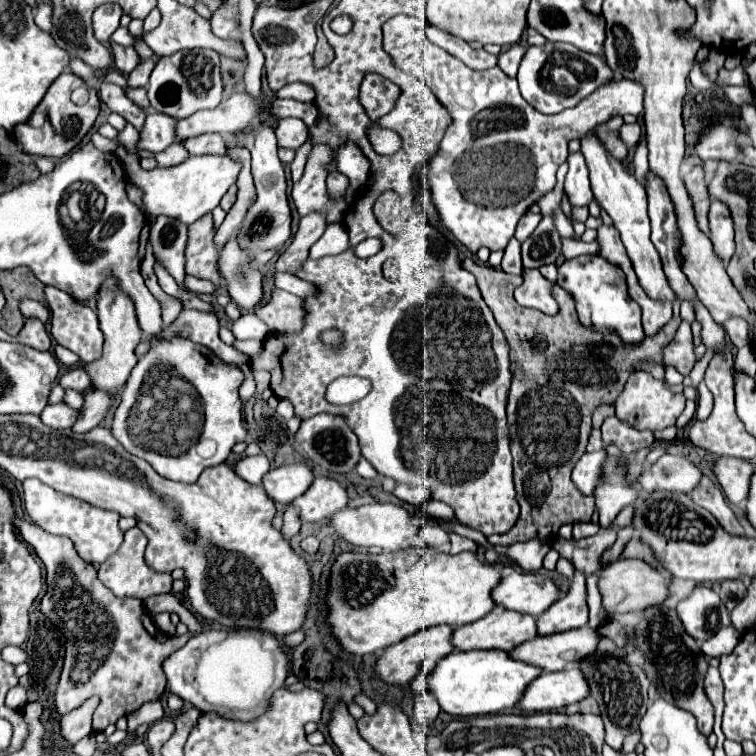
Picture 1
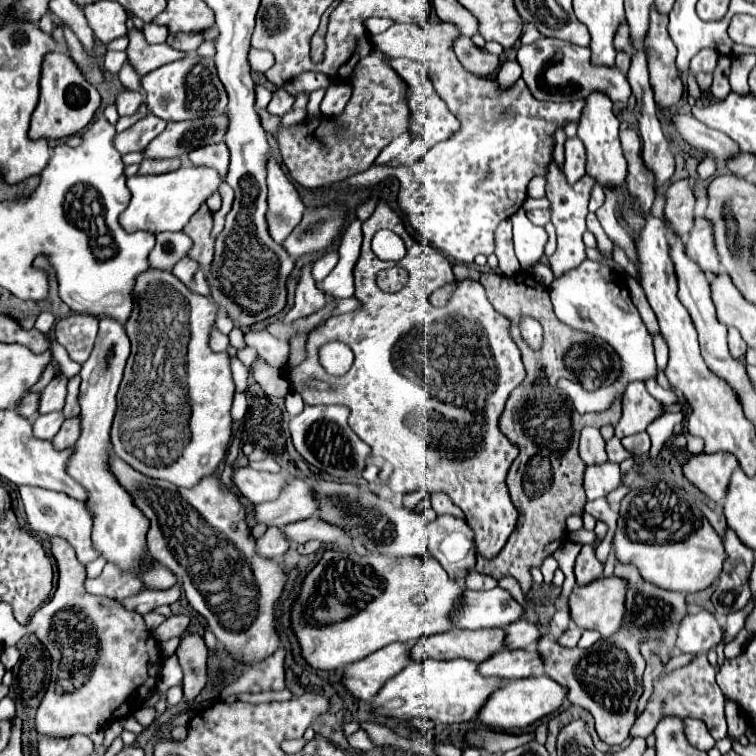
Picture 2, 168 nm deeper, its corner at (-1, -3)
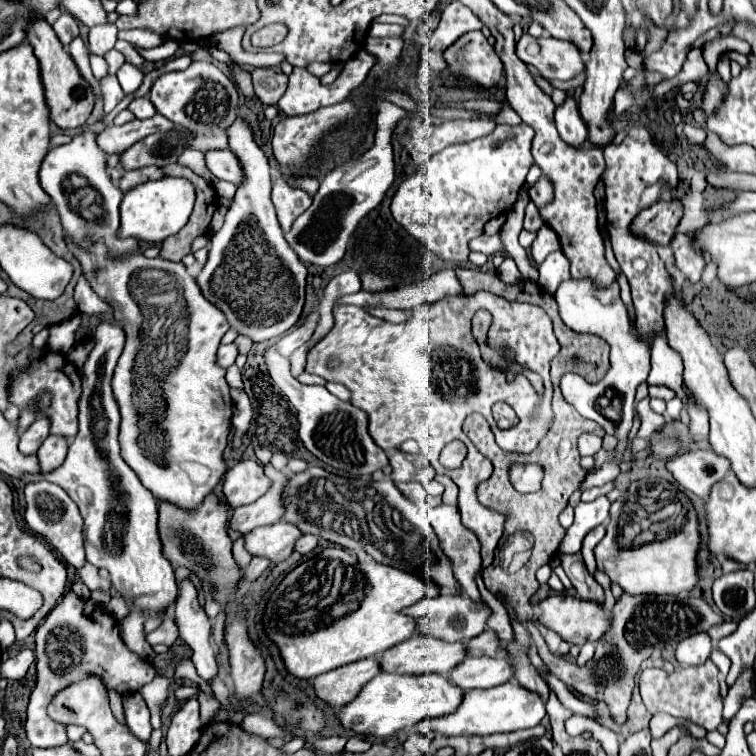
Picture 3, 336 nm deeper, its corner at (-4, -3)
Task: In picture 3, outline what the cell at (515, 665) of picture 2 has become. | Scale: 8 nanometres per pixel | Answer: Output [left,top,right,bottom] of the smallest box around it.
[448,657,512,689]

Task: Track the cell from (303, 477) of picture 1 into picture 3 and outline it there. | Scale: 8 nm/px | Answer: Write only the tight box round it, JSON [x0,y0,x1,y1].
[222,461,270,509]

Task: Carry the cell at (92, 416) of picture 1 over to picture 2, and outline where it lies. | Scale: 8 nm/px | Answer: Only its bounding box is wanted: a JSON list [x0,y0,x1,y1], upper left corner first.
[53,417,81,449]

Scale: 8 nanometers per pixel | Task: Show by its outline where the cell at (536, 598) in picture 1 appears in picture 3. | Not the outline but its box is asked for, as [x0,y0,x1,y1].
[404,593,490,643]

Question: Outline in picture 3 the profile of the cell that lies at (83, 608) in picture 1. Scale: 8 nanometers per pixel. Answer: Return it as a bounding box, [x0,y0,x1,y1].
[24,591,156,749]

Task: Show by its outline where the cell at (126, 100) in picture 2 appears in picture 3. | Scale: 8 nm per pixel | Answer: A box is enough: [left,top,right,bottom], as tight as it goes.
[128,97,156,119]

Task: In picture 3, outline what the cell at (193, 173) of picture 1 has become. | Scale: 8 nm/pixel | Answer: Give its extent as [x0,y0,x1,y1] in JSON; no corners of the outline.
[120,177,194,243]

